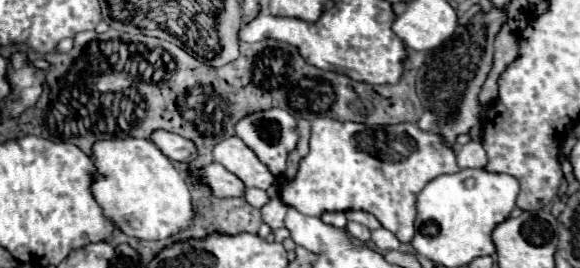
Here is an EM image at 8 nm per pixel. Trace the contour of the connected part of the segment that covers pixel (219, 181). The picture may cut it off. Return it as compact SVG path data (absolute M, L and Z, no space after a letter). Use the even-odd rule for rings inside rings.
M177 163L177 169L181 173L187 173L197 183L207 185L211 189L213 197L219 197L219 199L223 199L223 197L243 197L245 185L233 173L229 173L225 167L221 167L217 163L201 167L201 169L191 169L191 167L187 167L187 163Z

